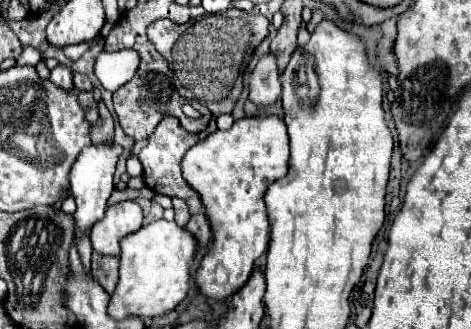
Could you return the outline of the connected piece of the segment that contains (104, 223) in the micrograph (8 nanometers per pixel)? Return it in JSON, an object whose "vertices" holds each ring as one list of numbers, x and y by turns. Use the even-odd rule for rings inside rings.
{"vertices":[[120,201,116,205,110,205,106,209,106,215,102,221,98,221,92,231,90,231,90,241,92,241,92,249,100,255,120,255,120,239,138,231,142,227,142,209,138,203,134,201]]}

